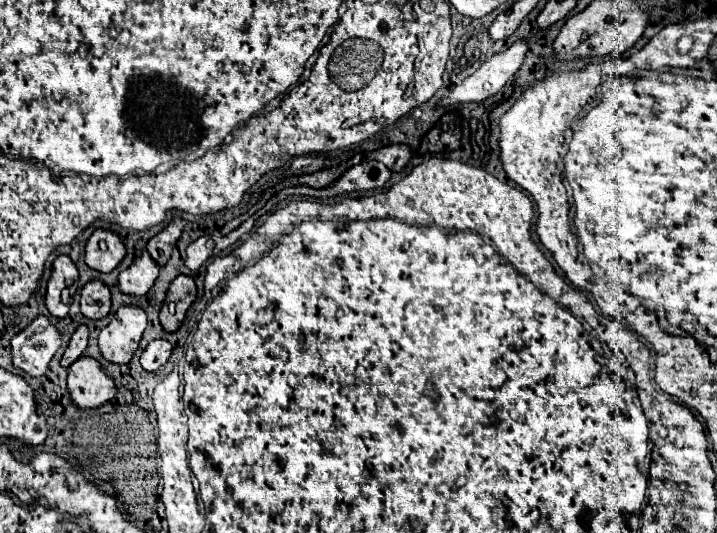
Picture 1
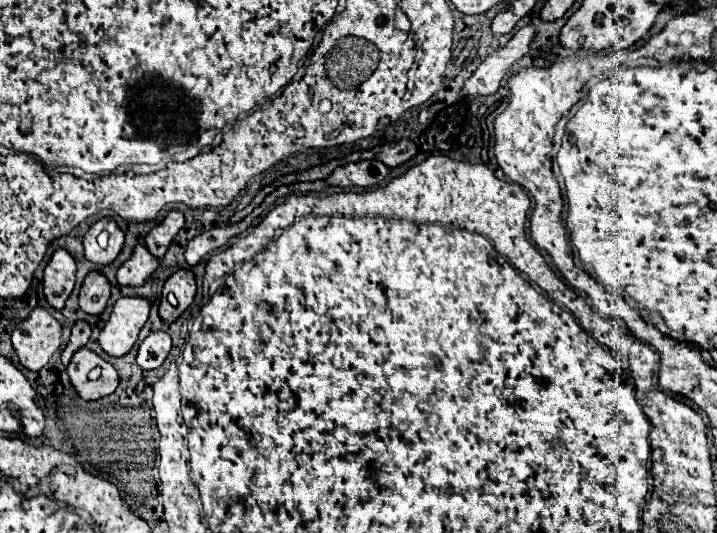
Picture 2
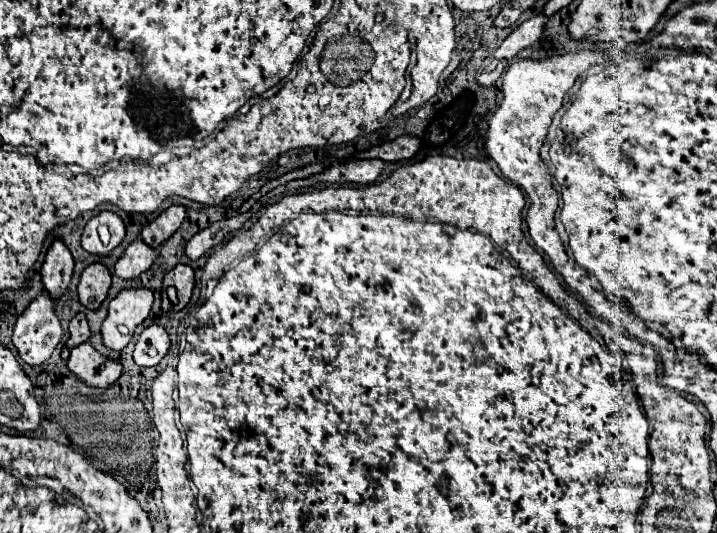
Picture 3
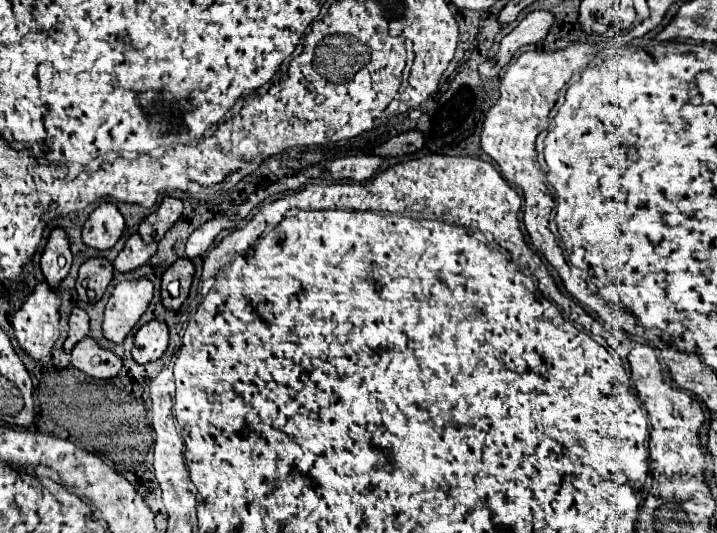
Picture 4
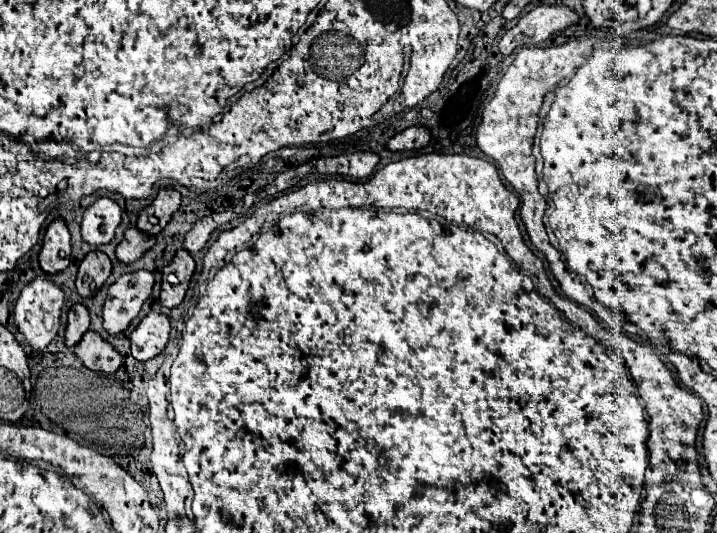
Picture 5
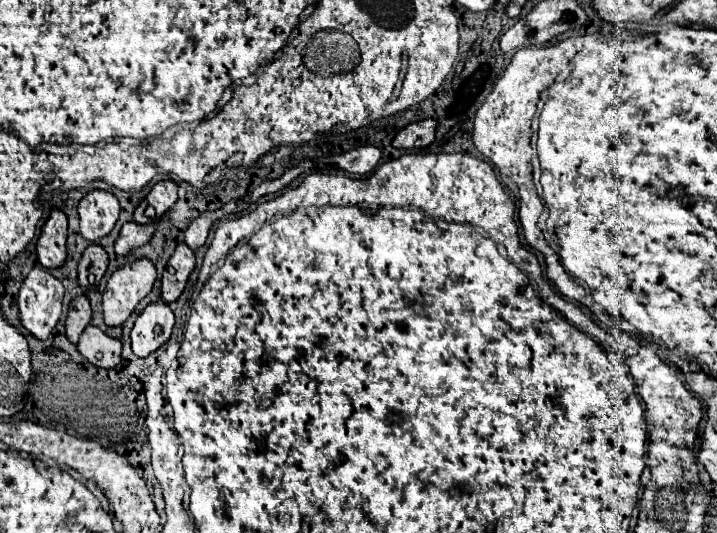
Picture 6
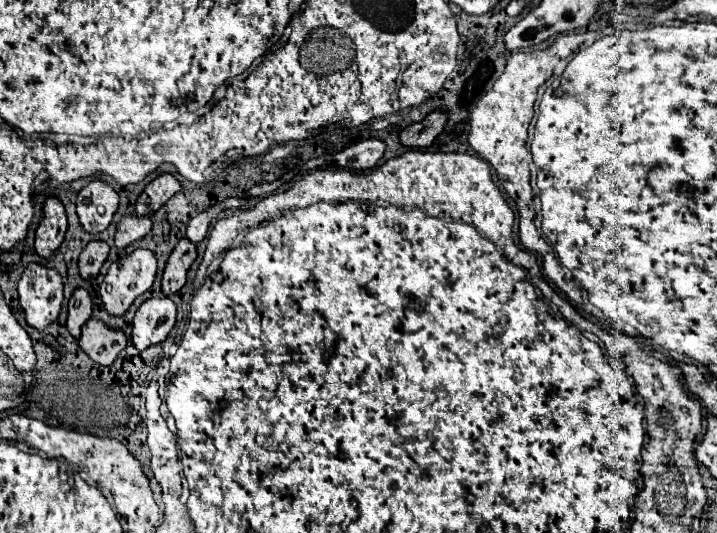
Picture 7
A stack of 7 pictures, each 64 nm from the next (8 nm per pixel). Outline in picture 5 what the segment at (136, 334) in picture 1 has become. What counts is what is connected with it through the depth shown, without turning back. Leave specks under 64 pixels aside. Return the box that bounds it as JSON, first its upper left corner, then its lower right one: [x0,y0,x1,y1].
[104,270,154,336]

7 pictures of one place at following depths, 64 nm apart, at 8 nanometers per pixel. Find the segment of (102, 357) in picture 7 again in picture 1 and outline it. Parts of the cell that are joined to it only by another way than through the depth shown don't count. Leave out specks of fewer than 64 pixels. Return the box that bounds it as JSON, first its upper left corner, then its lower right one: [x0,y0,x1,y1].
[68,356,116,410]

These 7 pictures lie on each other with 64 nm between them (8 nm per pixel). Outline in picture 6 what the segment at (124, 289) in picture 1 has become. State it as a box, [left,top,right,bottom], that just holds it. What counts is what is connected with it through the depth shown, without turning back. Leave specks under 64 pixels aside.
[116,222,154,256]

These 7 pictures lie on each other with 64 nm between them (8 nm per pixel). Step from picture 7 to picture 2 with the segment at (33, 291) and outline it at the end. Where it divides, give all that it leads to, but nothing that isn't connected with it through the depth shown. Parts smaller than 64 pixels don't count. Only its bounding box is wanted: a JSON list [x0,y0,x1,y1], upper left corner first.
[12,308,62,372]

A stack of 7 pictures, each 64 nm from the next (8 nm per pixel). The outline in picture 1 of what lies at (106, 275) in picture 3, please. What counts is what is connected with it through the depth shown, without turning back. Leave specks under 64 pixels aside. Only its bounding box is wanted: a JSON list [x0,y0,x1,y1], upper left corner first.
[80,280,112,320]

